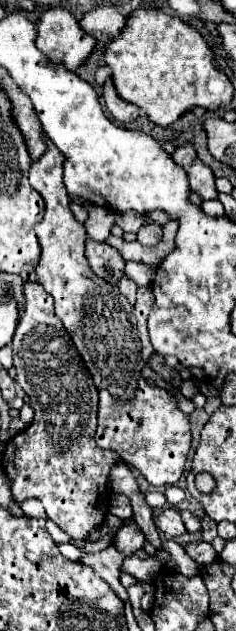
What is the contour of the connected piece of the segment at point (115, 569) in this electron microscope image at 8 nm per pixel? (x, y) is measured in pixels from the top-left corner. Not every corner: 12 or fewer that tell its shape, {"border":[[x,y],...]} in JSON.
{"border":[[112,545],[84,557],[90,567],[114,589],[124,603],[128,593],[118,579],[124,555]]}

